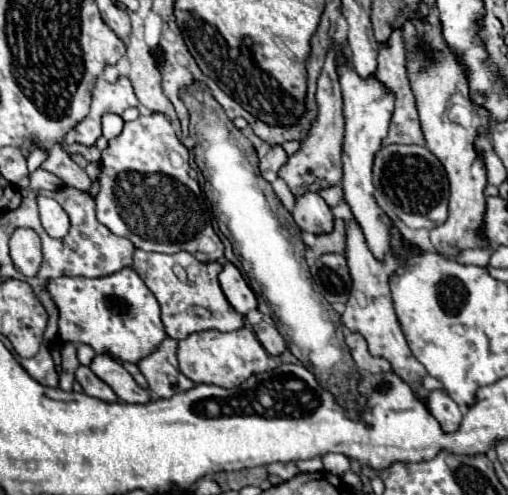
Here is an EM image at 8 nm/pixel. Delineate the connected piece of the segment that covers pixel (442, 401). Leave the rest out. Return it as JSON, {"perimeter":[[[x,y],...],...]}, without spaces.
{"perimeter":[[[430,390],[426,404],[432,412],[432,416],[440,422],[440,426],[446,432],[454,432],[462,420],[462,412],[458,404],[448,396],[446,390]]]}

